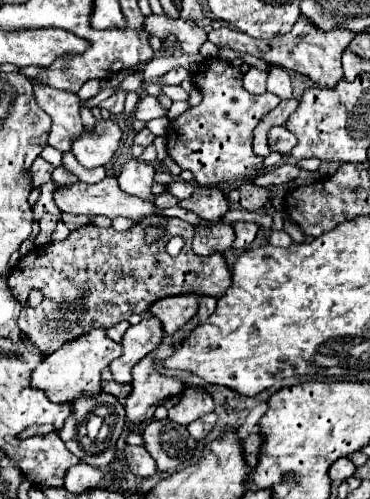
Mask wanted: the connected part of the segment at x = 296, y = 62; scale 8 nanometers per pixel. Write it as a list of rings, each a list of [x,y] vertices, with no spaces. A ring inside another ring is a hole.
[[[300,16],[300,20],[294,24],[294,28],[288,34],[280,34],[280,36],[270,38],[270,40],[254,40],[254,38],[242,34],[242,32],[230,30],[228,26],[222,26],[218,30],[208,32],[208,40],[214,42],[218,48],[232,48],[236,52],[252,54],[260,60],[266,60],[270,66],[294,70],[294,72],[308,76],[312,82],[326,86],[326,88],[334,88],[342,80],[344,74],[342,74],[340,58],[342,58],[342,52],[352,42],[352,38],[354,38],[354,34],[350,30],[322,32],[310,20],[306,20],[304,16]]]

